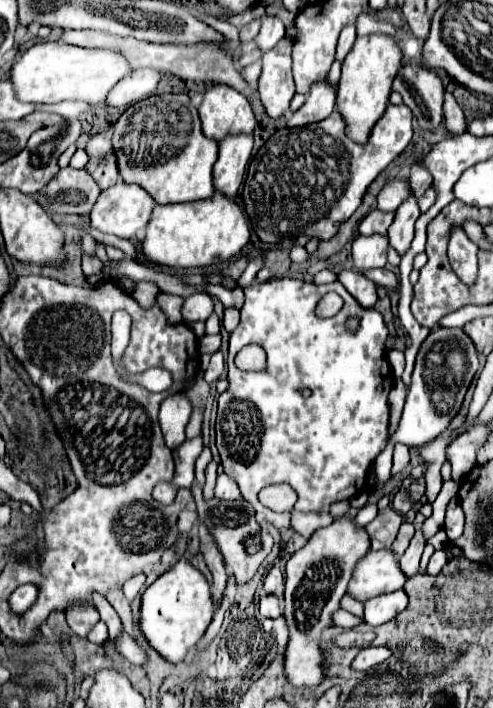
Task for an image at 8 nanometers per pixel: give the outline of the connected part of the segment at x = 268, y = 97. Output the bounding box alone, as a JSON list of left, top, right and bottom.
[258,38,294,118]

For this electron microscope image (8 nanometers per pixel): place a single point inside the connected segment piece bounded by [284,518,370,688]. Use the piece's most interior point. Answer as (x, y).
(317, 577)

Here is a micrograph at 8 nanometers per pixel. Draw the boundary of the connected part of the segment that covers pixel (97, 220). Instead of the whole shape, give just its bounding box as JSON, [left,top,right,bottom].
[90,182,154,238]

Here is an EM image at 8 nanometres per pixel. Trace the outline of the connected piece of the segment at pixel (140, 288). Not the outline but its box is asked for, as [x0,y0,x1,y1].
[132,282,158,308]

